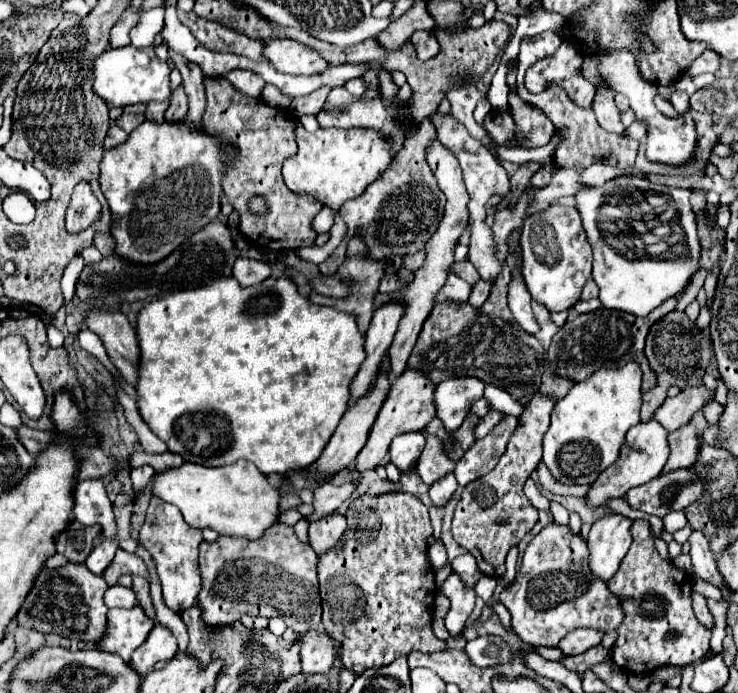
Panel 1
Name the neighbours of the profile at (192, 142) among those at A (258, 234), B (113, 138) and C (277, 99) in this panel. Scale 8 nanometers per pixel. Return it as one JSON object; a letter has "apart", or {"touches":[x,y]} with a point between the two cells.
{"A":{"touches":[214,136]},"B":{"touches":[120,145]},"C":"apart"}

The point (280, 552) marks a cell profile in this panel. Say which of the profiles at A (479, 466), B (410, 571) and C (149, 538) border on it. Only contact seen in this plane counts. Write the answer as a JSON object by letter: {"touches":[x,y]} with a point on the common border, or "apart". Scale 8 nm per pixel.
{"A":"apart","B":{"touches":[319,592]},"C":{"touches":[199,571]}}

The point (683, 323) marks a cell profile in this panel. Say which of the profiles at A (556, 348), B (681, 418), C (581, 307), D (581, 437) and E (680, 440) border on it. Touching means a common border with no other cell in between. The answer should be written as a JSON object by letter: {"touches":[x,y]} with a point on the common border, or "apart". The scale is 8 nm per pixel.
{"A":{"touches":[645,354]},"B":{"touches":[658,407]},"C":"apart","D":{"touches":[640,407]},"E":"apart"}

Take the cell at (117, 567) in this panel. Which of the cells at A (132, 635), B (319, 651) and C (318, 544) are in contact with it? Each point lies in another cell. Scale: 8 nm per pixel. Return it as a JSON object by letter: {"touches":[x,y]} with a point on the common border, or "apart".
{"A":"apart","B":"apart","C":"apart"}

